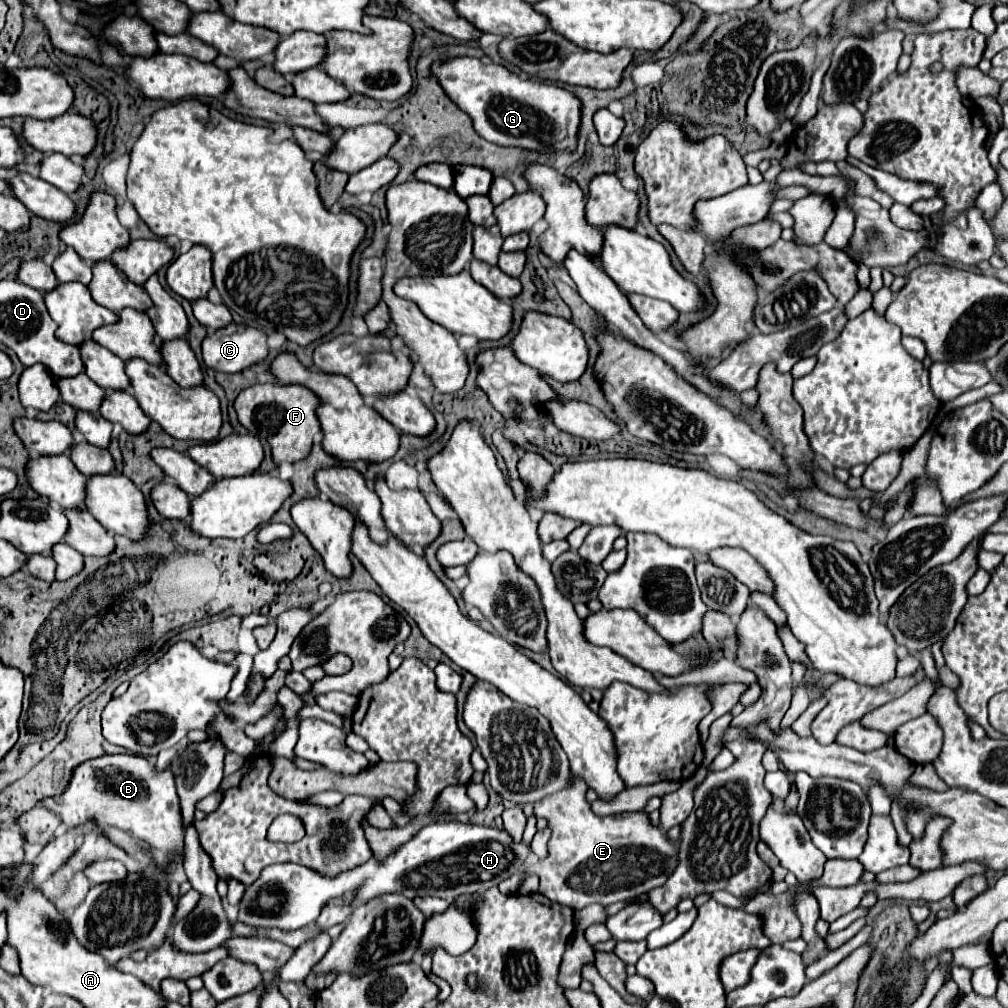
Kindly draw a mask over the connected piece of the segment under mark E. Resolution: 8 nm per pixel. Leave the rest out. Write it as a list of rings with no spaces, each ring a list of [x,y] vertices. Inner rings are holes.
[[[572,775],[572,785],[544,801],[534,803],[536,817],[548,819],[552,839],[548,841],[548,857],[526,865],[524,873],[512,875],[498,885],[502,894],[514,894],[520,883],[530,875],[540,877],[540,889],[544,897],[554,903],[584,909],[592,903],[612,905],[616,901],[632,899],[644,891],[664,885],[668,875],[678,863],[676,845],[672,845],[660,827],[652,827],[644,811],[618,813],[598,817],[592,813],[586,801],[589,787],[580,777]]]

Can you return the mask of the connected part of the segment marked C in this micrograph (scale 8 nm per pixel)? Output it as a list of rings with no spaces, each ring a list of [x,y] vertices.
[[[230,323],[202,341],[206,367],[222,373],[240,373],[268,357],[266,335],[254,327]]]

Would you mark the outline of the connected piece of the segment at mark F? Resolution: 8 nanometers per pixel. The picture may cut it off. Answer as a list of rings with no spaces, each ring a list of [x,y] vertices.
[[[250,385],[244,389],[236,401],[234,409],[238,413],[238,421],[262,441],[268,441],[272,447],[274,463],[280,465],[284,461],[296,463],[308,457],[312,451],[312,443],[316,433],[320,433],[320,421],[316,417],[316,409],[320,407],[320,399],[302,385]]]

